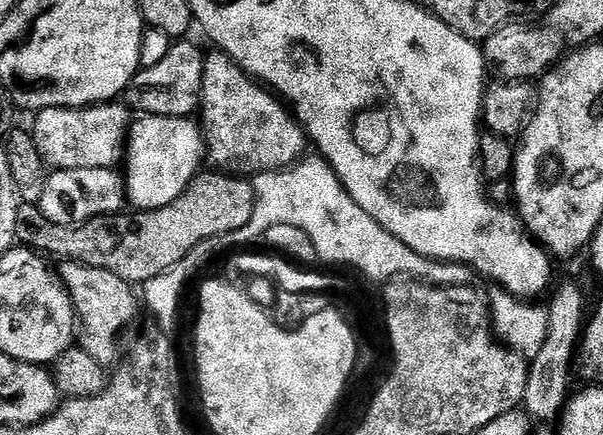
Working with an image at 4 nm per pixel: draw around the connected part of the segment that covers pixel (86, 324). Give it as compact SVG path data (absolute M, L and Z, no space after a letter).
M68 260L60 263L59 279L70 296L79 323L79 346L92 356L99 365L112 367L122 357L121 337L133 322L139 310L139 298L133 295L134 287L124 282L115 272L103 268L91 268L82 262Z

